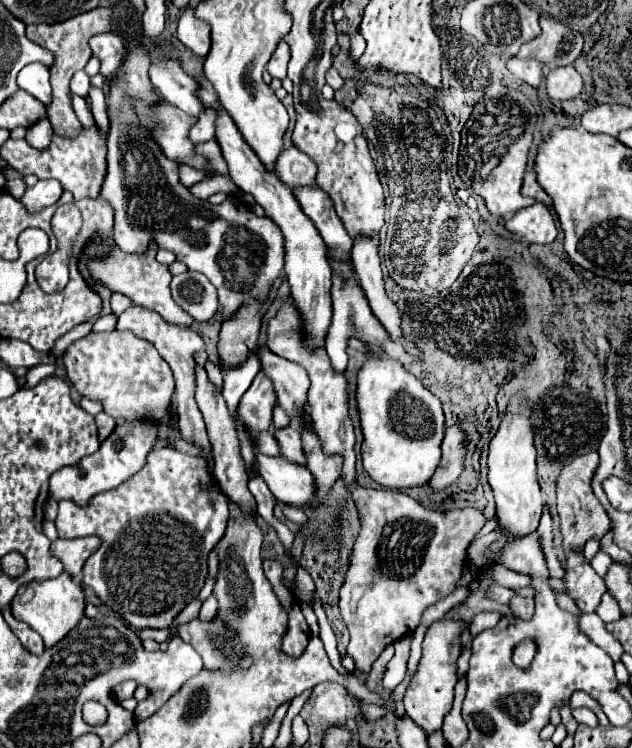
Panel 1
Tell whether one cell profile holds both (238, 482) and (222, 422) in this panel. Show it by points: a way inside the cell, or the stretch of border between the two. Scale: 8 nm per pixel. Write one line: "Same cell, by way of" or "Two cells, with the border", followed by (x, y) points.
Same cell, by way of (229, 452)

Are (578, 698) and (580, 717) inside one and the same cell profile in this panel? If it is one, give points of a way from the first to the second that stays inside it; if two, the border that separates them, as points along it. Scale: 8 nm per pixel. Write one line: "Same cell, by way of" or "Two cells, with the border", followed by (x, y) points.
Two cells, with the border (571, 711), (581, 707), (589, 708), (596, 714), (599, 721), (599, 725)

